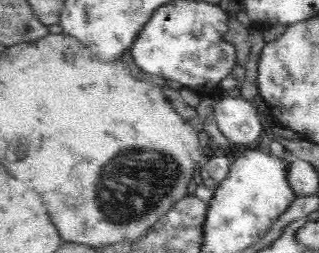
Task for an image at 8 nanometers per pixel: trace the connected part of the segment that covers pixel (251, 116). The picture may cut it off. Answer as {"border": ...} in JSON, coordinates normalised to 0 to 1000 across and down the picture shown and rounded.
{"border":[[[693,383],[671,419],[671,470],[718,561],[781,577],[818,542],[831,490],[793,395],[759,383]]]}

